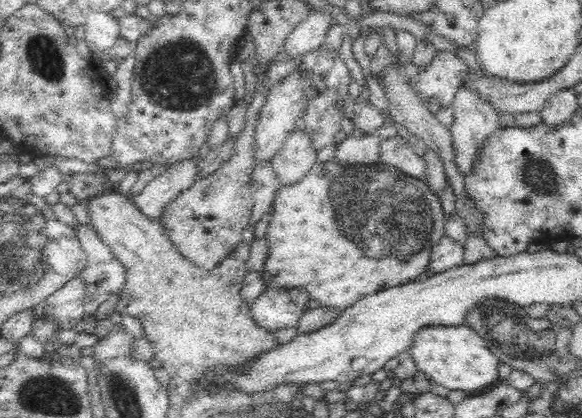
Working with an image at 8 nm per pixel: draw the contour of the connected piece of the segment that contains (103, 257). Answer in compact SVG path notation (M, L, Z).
M78 223L75 231L87 256L85 267L55 293L32 308L35 317L55 322L59 330L74 328L83 317L96 315L97 307L112 295L118 295L126 282L126 269L113 255L110 247L101 241L93 227Z

